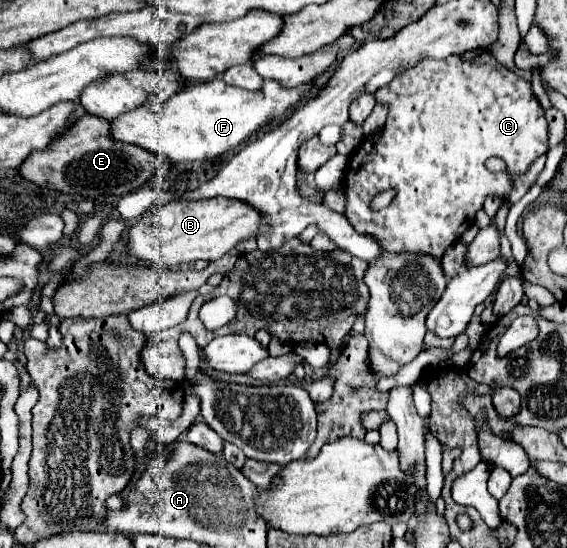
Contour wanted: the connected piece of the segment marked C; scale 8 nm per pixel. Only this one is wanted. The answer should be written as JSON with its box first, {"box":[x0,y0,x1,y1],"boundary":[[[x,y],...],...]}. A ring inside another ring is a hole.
{"box":[343,49,549,259],"boundary":[[[487,49],[481,51],[479,55],[471,57],[471,59],[465,59],[463,55],[449,55],[447,59],[433,59],[433,57],[425,57],[423,61],[419,61],[415,67],[411,69],[405,69],[401,71],[389,85],[377,89],[373,93],[375,101],[379,105],[387,105],[389,113],[387,113],[387,121],[381,129],[377,129],[373,135],[369,137],[363,137],[359,149],[349,157],[349,167],[347,167],[347,173],[343,177],[343,187],[345,187],[345,195],[347,195],[347,203],[345,203],[345,217],[349,217],[349,221],[353,223],[353,227],[357,227],[359,233],[369,233],[369,235],[375,235],[383,249],[389,251],[389,253],[425,253],[425,255],[431,255],[431,257],[437,257],[441,259],[441,255],[445,253],[445,249],[449,245],[453,245],[455,241],[461,239],[461,235],[475,223],[475,213],[479,209],[483,209],[483,203],[489,195],[495,195],[495,197],[501,197],[501,199],[507,199],[511,189],[513,189],[513,177],[517,175],[523,175],[531,163],[543,155],[545,151],[549,151],[549,143],[547,143],[547,121],[543,117],[543,107],[539,105],[537,97],[533,95],[531,91],[531,83],[525,83],[523,79],[519,79],[515,73],[511,73],[509,69],[505,69]],[[489,157],[501,157],[505,163],[507,163],[507,171],[505,173],[491,173],[487,171],[485,167],[485,161]],[[387,189],[397,189],[397,195],[393,197],[391,205],[385,207],[385,209],[379,209],[379,211],[373,211],[371,209],[371,199]]]}

